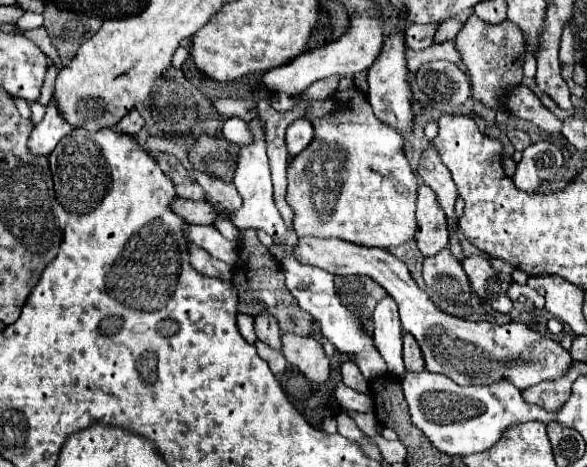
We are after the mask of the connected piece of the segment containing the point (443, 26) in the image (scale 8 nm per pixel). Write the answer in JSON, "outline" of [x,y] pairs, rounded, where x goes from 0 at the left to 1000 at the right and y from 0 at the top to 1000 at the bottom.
{"outline":[[[760,41],[750,49],[743,75],[739,75],[739,92],[756,92],[756,88],[767,88],[777,79],[777,71],[784,66],[787,49],[777,45],[777,41]]]}

